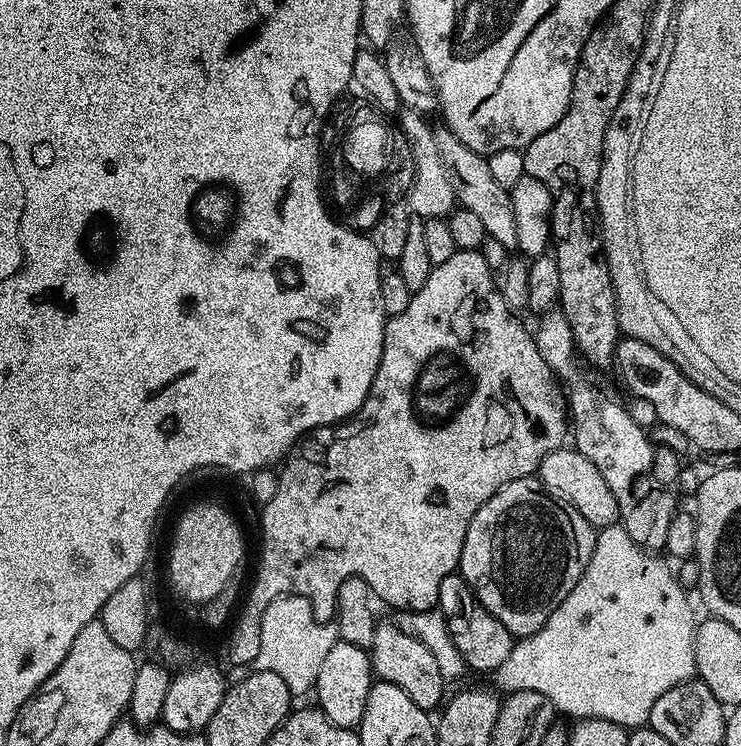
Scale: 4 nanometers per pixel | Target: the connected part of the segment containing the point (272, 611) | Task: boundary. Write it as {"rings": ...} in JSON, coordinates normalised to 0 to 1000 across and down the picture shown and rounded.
{"rings":[[[377,799],[359,812],[351,830],[351,866],[345,871],[344,894],[375,903],[395,930],[420,929],[426,921],[429,898],[435,898],[435,887],[455,857],[452,835],[426,830],[421,810],[412,799]]]}

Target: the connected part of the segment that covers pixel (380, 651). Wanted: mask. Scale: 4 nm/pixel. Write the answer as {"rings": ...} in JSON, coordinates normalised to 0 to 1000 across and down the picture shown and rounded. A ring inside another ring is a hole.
{"rings":[[[509,835],[499,878],[503,902],[511,910],[537,920],[537,925],[548,925],[548,930],[553,936],[553,941],[559,941],[559,946],[574,952],[595,948],[596,940],[601,937],[602,908],[591,898],[591,887],[586,887],[586,877],[580,877],[578,867],[570,861],[564,861],[564,855],[549,853],[540,843],[538,835]]]}

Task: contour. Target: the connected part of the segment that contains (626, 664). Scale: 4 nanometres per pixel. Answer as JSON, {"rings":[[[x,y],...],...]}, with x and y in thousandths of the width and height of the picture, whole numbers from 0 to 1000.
{"rings":[[[833,700],[821,708],[808,709],[804,713],[802,743],[796,743],[796,753],[791,759],[785,775],[780,775],[775,791],[769,791],[769,796],[748,816],[742,828],[737,828],[737,834],[725,847],[714,853],[700,854],[692,862],[688,882],[683,882],[683,887],[668,898],[667,910],[669,910],[671,917],[668,921],[671,924],[677,922],[676,926],[683,930],[703,928],[704,925],[721,925],[735,933],[752,956],[762,954],[767,960],[777,960],[772,962],[779,966],[816,965],[837,971],[843,979],[852,977],[854,973],[873,972],[874,958],[883,941],[888,941],[888,936],[893,930],[899,930],[899,925],[916,917],[924,917],[939,906],[937,855],[934,853],[939,849],[941,832],[934,831],[934,815],[928,811],[931,799],[927,792],[918,788],[914,768],[907,761],[901,763],[903,752],[900,749],[896,749],[897,752],[889,751],[885,745],[889,744],[881,743],[873,735],[865,735],[861,727],[856,727],[856,721],[850,721],[850,716],[842,708],[841,701]]]}

